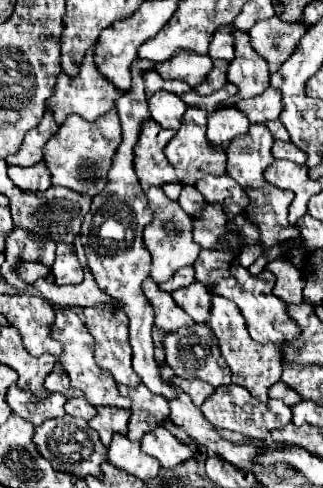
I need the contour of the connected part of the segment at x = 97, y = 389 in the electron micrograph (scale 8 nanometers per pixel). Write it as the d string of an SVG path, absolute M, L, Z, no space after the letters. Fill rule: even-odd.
M57 308L55 322L51 326L51 338L59 340L63 344L63 352L59 356L59 362L61 362L63 370L67 372L71 386L79 388L89 404L93 404L93 406L117 406L117 408L129 408L131 406L131 398L119 394L117 384L111 378L111 374L97 366L95 354L93 354L93 336L89 334L87 326L81 322L81 318L73 310Z

